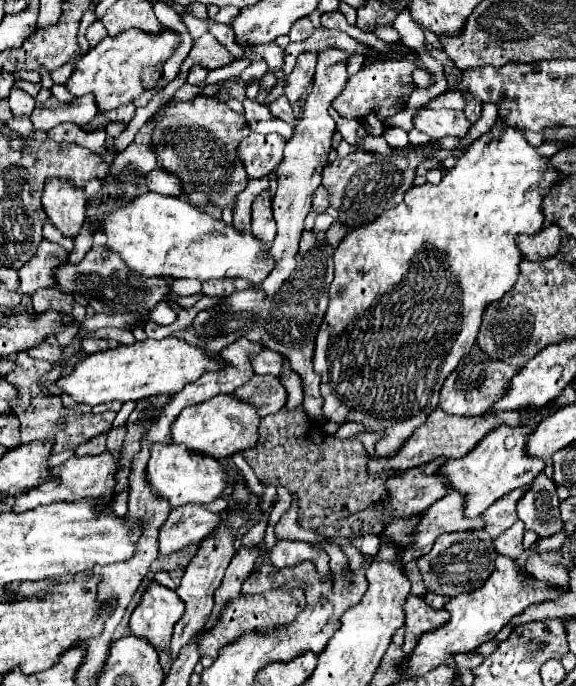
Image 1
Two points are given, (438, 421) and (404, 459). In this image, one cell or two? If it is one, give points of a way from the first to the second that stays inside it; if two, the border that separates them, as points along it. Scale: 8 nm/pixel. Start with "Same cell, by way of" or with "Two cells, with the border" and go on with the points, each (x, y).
Same cell, by way of (421, 444)

